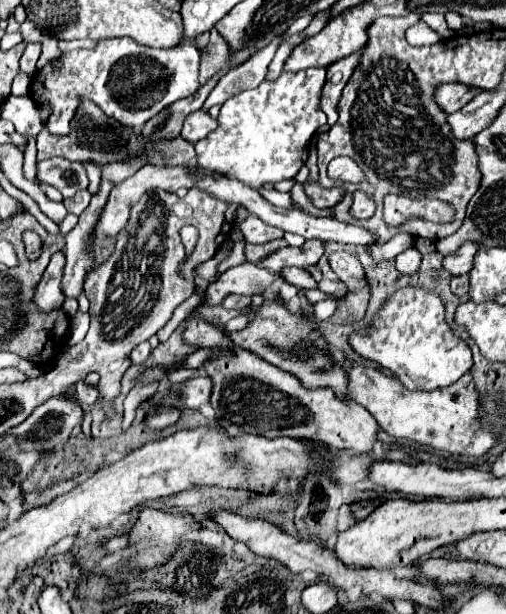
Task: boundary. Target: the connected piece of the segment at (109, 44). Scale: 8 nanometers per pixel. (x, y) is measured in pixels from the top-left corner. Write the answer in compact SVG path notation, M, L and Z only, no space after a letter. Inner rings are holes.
M107 39L99 41L95 49L75 49L65 53L59 69L47 63L39 73L39 83L31 83L29 95L41 107L53 109L47 127L55 135L67 135L79 99L95 101L109 117L139 131L151 117L171 103L195 95L201 85L199 61L201 55L191 47L191 43L163 51L139 45L133 39Z

